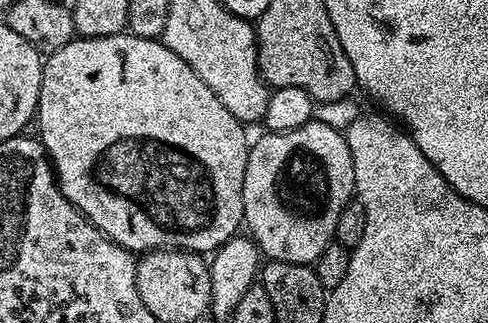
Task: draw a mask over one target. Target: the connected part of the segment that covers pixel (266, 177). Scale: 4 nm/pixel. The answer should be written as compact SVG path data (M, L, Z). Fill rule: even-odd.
M313 120L302 124L302 128L294 128L293 130L274 130L264 132L260 139L251 143L248 159L246 160L246 176L242 184L242 204L244 205L244 221L243 225L248 226L247 233L250 235L256 247L259 248L261 255L265 259L274 262L289 262L290 264L302 264L307 266L314 264L318 260L318 256L322 256L324 249L331 244L336 236L336 225L338 224L338 216L342 216L342 208L346 208L346 204L353 201L356 193L356 181L354 180L354 160L352 153L348 147L347 137L343 133L332 129L328 122L319 122Z

